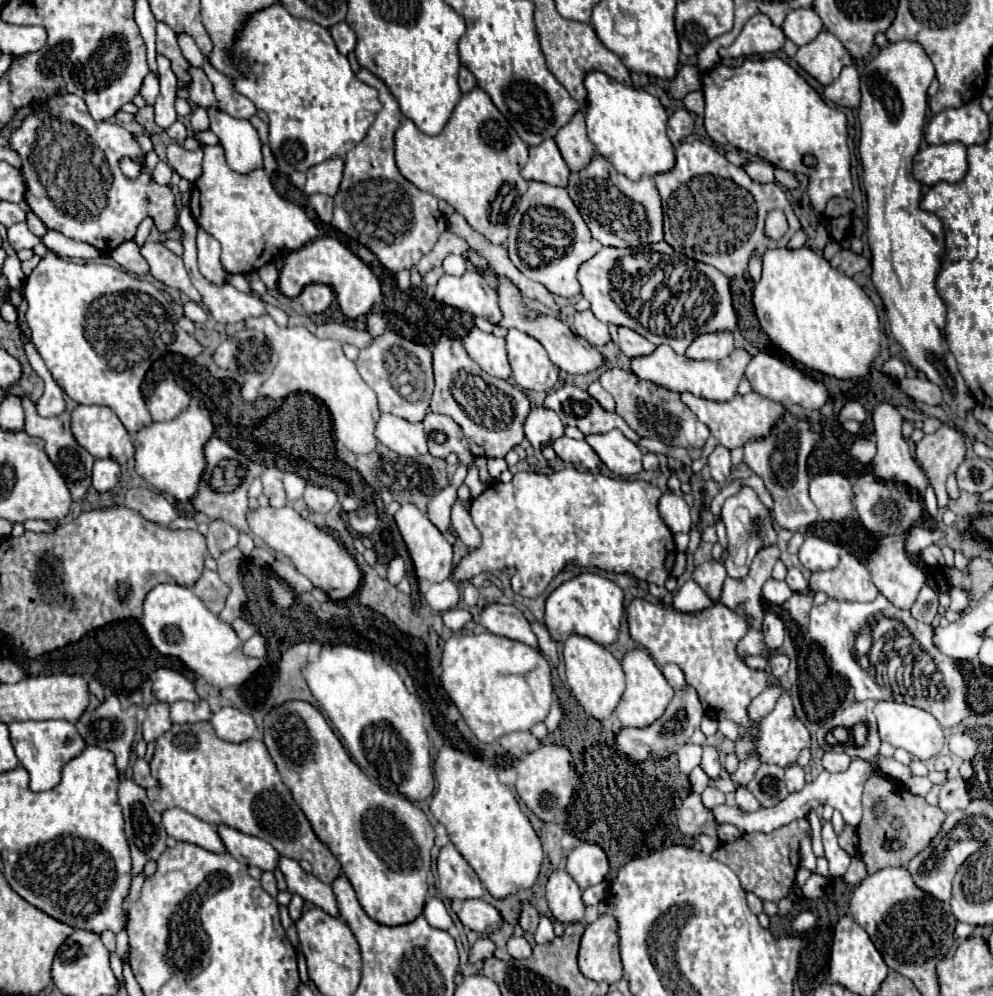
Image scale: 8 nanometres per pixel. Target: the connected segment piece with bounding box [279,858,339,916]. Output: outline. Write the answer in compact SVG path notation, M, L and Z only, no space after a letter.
M279 858L279 870L283 872L285 882L289 886L287 890L291 894L299 894L303 900L319 906L329 916L339 916L339 908L331 884L323 884L313 874L303 872L299 862L291 858Z

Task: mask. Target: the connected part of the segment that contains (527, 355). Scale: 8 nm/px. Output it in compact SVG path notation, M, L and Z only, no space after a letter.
M511 328L511 330L508 330L505 342L509 364L511 370L513 370L513 380L517 382L517 386L527 388L527 390L547 392L547 390L551 390L557 384L559 368L555 368L555 364L551 364L547 352L535 338Z

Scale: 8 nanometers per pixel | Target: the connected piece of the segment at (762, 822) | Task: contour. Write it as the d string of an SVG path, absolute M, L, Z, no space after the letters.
M851 760L851 766L847 772L841 774L831 774L827 770L823 770L811 784L807 784L801 792L789 794L783 802L779 802L775 808L759 808L757 812L743 812L739 808L731 808L727 804L715 806L711 808L711 814L715 816L717 824L733 824L737 826L741 832L773 832L775 828L781 828L785 824L789 824L791 820L803 818L807 814L807 810L815 810L819 806L831 806L835 810L841 812L845 824L857 828L857 824L861 822L861 794L863 794L863 780L867 780L871 774L871 766L869 762L863 760Z

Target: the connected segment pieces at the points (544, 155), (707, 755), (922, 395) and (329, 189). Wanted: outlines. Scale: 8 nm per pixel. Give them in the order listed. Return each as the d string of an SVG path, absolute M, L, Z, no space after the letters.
M545 140L543 144L529 148L529 160L521 170L527 182L543 182L551 186L565 188L569 184L569 168L555 144L555 140Z
M705 746L703 748L703 760L701 760L701 768L709 774L709 778L717 778L721 772L721 762L719 762L719 752L713 746Z
M913 378L913 380L901 380L899 388L903 394L907 394L909 398L929 404L929 406L941 406L943 404L943 396L941 390L929 382L927 378Z
M333 158L323 164L317 164L307 170L307 184L305 184L303 192L307 196L311 196L311 194L335 196L335 192L339 190L339 184L341 184L341 176L343 176L341 158Z

